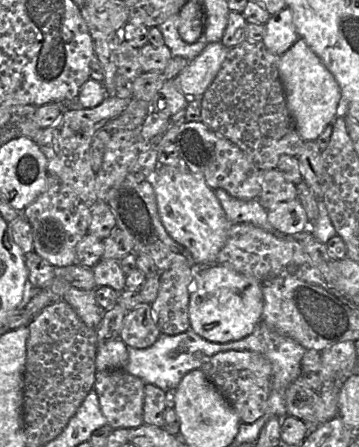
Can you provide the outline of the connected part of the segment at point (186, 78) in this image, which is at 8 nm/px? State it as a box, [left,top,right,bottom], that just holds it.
[174,42,229,99]

